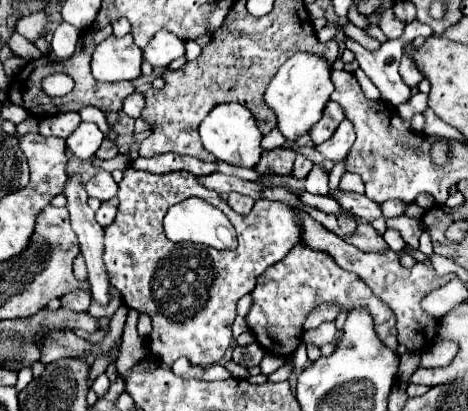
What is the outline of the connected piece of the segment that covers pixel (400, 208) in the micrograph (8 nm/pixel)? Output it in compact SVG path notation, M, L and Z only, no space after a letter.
M388 200L381 204L382 214L385 218L398 217L404 214L407 204L398 200Z

